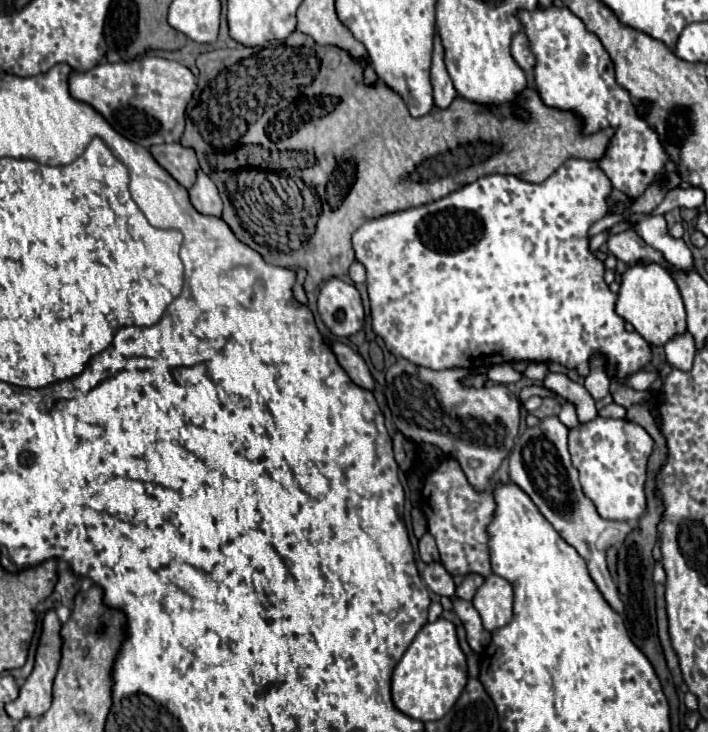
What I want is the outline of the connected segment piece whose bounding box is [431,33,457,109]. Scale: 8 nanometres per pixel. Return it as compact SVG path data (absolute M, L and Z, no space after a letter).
M435 33L433 39L433 63L431 63L431 85L433 85L433 101L437 107L445 109L451 105L451 101L457 97L457 91L453 87L453 81L445 69L443 61L443 45L439 35Z

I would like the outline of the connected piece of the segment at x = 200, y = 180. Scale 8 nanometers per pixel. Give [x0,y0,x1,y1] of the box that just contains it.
[189,171,223,217]

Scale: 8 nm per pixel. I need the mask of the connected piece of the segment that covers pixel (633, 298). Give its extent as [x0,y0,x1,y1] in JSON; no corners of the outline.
[615,263,687,345]

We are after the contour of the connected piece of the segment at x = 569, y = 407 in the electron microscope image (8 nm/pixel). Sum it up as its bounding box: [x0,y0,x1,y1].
[559,403,579,429]

